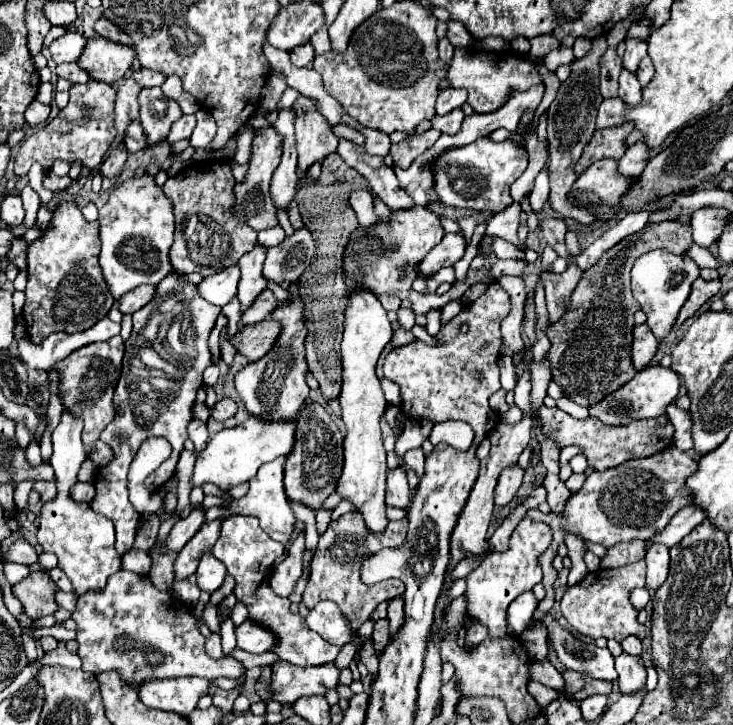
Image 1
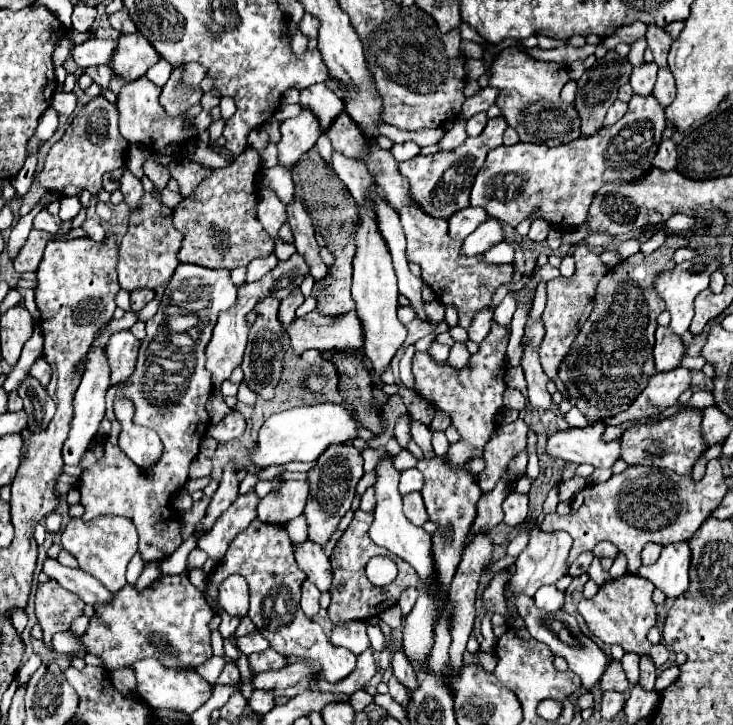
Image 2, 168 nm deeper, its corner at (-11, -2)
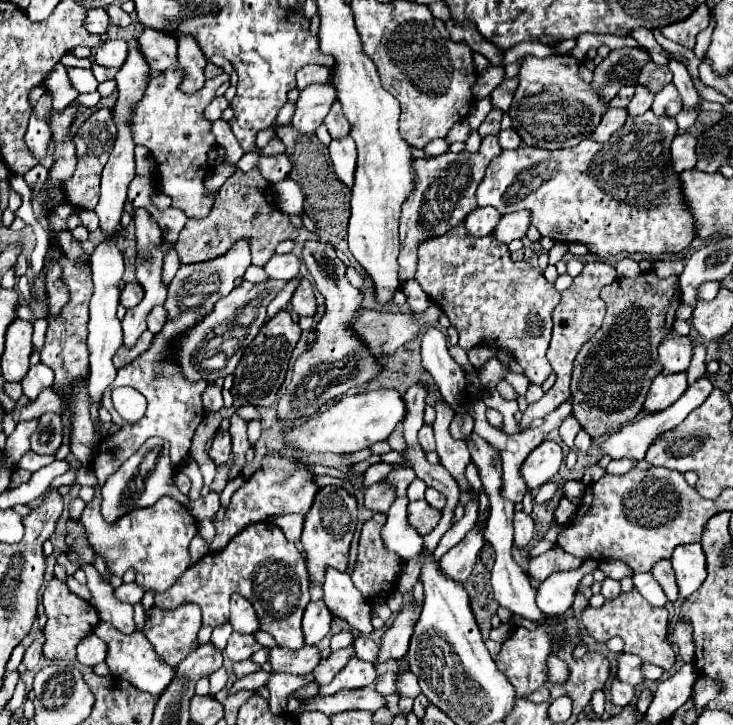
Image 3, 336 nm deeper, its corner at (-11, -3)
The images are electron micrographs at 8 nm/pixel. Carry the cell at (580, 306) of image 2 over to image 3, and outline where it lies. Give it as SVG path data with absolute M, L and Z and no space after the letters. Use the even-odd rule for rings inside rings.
M587 262L583 272L577 278L573 278L573 284L567 290L561 292L561 300L553 310L553 338L551 338L551 344L549 344L549 350L547 350L547 360L549 360L553 372L557 374L557 380L555 380L553 388L543 396L543 400L529 406L529 408L535 408L533 410L535 414L525 412L531 418L545 416L545 414L553 412L553 408L557 408L561 402L567 402L571 398L571 392L569 392L569 380L571 378L569 376L571 376L571 370L573 370L573 358L577 356L579 348L601 328L601 320L605 316L605 302L601 300L599 290L605 284L611 284L615 278L617 278L617 274L615 274L615 268L611 264L607 264L607 262ZM545 406L549 406L549 412L541 410Z

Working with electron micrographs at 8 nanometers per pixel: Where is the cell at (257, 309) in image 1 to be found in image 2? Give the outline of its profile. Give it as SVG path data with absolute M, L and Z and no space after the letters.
M297 287L295 291L291 291L291 295L285 297L285 299L281 301L279 319L281 319L281 323L283 323L285 327L289 327L289 325L293 323L293 319L295 319L295 311L297 311L297 307L299 307L303 301L305 301L305 297L303 297L303 293L301 293L299 287Z

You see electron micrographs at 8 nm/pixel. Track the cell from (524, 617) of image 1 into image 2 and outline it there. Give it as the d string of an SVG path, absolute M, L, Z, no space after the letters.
M543 585L537 593L535 593L535 603L539 609L545 611L557 611L563 607L565 603L565 593L559 591L555 585Z

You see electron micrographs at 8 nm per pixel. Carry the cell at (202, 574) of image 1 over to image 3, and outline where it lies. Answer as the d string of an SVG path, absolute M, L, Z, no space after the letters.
M237 592L231 596L231 620L229 622L233 626L233 632L239 632L239 634L251 634L259 630L259 620L255 616L251 602L239 596Z

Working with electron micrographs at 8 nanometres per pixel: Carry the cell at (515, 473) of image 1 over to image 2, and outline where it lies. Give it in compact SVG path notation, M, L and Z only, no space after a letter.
M519 493L509 495L503 503L503 511L505 511L505 523L509 527L519 527L521 523L525 523L525 519L529 515L527 495L519 495Z

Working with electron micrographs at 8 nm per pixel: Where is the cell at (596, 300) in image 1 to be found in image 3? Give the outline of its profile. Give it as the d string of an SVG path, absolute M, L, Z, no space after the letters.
M653 270L645 272L637 278L619 278L615 284L607 284L601 290L601 298L607 304L607 314L603 328L589 338L575 362L573 362L573 374L571 374L571 404L573 414L583 426L583 430L591 438L599 438L603 434L611 434L619 430L623 424L631 422L643 408L643 400L647 396L647 390L657 374L661 374L661 364L657 360L657 346L671 332L675 310L679 308L679 278L659 278Z

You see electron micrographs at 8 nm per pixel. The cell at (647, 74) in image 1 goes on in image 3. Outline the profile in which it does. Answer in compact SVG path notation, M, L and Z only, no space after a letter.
M667 84L659 94L655 94L655 102L651 106L651 110L657 116L677 116L681 108L683 108L683 102L673 84Z

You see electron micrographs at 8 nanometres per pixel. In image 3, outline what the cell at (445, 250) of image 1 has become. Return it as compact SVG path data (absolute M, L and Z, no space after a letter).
M511 212L511 214L505 214L501 216L501 220L497 222L495 230L493 230L493 238L501 244L509 244L511 240L517 240L517 238L523 238L527 228L529 228L529 212Z

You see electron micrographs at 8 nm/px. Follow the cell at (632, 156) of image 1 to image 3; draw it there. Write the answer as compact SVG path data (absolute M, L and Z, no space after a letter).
M677 134L673 144L671 144L671 164L675 172L691 170L695 168L697 154L695 154L695 136L691 134Z

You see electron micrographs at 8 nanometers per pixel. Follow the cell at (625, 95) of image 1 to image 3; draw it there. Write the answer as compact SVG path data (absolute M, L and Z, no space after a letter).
M647 110L641 116L629 116L627 122L621 126L621 130L617 134L613 134L607 142L595 142L591 138L579 142L573 148L565 148L565 150L539 150L539 148L531 148L521 144L515 150L503 150L495 160L491 160L491 164L487 166L487 172L477 188L477 204L479 206L493 206L495 210L503 212L503 214L511 214L517 210L529 210L531 212L531 224L547 238L553 238L557 242L583 242L589 252L597 254L597 256L615 256L619 252L647 252L653 258L659 258L661 254L675 254L681 252L685 246L691 244L693 236L693 220L691 220L691 212L687 212L687 208L683 208L683 196L679 192L679 178L677 174L671 170L671 154L669 154L669 146L671 140L677 134L677 124L675 118L667 118L667 116L655 116L651 110Z

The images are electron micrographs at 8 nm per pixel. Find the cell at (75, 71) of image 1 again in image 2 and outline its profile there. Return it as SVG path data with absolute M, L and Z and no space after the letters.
M107 65L87 67L87 69L85 69L85 75L89 75L95 83L99 83L99 85L103 87L103 95L111 95L111 91L107 89L107 85L109 85L109 81L111 81L111 77L113 77L111 67L107 67Z

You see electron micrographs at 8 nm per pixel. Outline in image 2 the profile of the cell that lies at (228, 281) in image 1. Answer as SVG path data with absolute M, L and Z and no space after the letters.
M269 255L269 257L263 257L263 259L253 259L247 267L247 283L261 279L263 275L267 275L267 271L275 269L277 265L279 265L279 259L275 255Z

